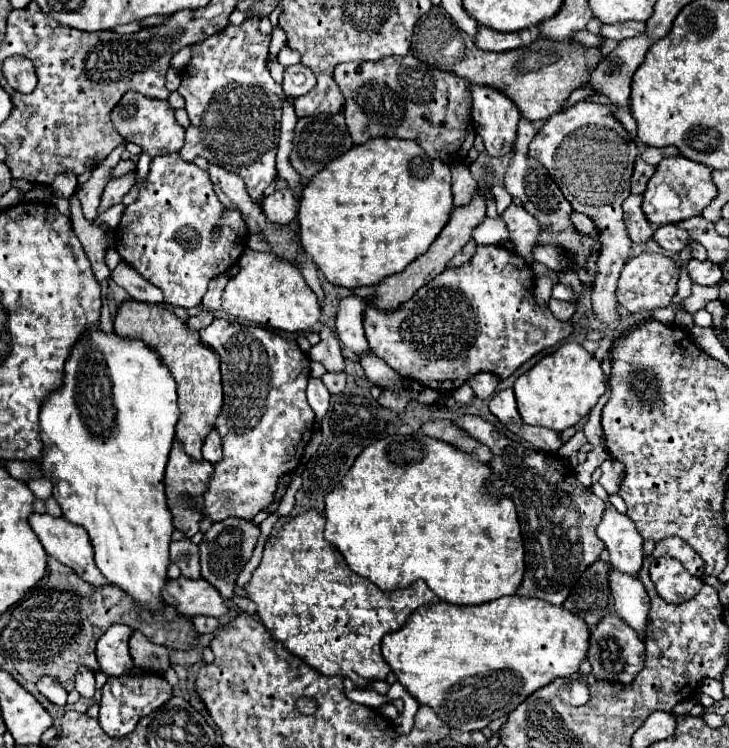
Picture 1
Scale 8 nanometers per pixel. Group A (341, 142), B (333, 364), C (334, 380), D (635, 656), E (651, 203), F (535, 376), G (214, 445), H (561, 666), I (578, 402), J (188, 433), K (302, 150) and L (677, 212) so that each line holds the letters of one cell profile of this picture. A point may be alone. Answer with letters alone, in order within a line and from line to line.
A K
B
C
D
E L
F I
G
H
J

